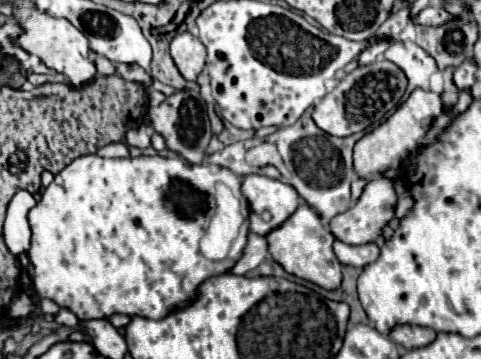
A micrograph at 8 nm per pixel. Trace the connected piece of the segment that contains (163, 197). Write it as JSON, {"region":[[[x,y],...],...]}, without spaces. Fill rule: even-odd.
{"region":[[[89,154],[89,156],[81,156],[77,160],[73,160],[63,172],[59,172],[55,176],[55,180],[43,190],[41,200],[37,202],[37,206],[29,212],[29,222],[31,222],[31,248],[29,248],[29,260],[33,266],[33,286],[35,292],[39,294],[39,298],[49,298],[53,302],[57,302],[61,308],[71,310],[79,320],[95,320],[95,318],[109,318],[111,314],[127,314],[127,316],[145,316],[145,318],[161,318],[165,316],[165,312],[171,312],[173,308],[177,308],[177,304],[185,304],[185,300],[193,300],[193,292],[197,292],[199,284],[205,282],[211,276],[219,276],[225,274],[235,262],[225,260],[225,262],[215,262],[215,260],[207,260],[201,252],[199,252],[199,240],[205,234],[205,210],[207,210],[207,188],[217,182],[225,184],[231,188],[233,194],[237,194],[237,198],[241,200],[241,208],[245,218],[249,216],[249,206],[245,196],[241,194],[241,176],[233,174],[227,168],[221,168],[219,172],[211,172],[205,164],[201,166],[193,166],[181,158],[163,158],[163,156],[139,156],[139,158],[101,158],[97,154]]]}

